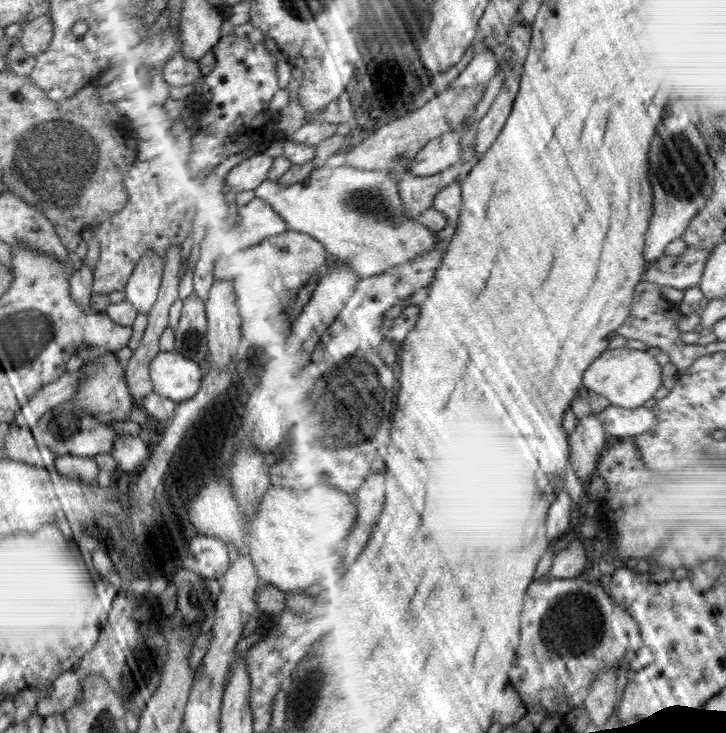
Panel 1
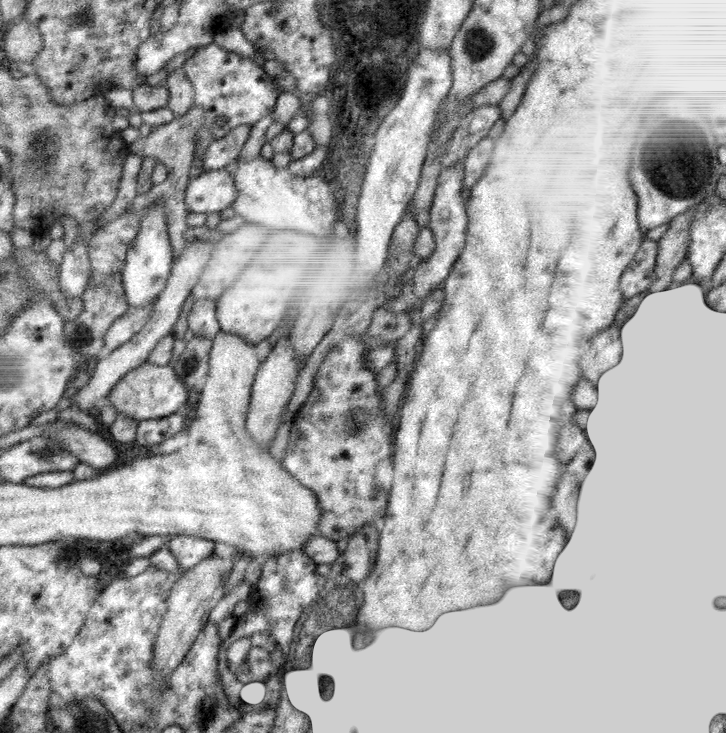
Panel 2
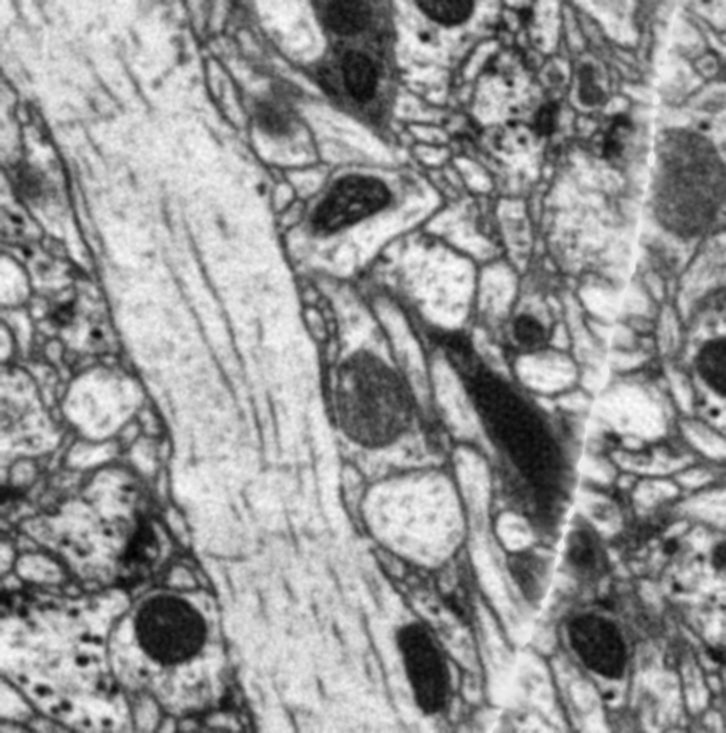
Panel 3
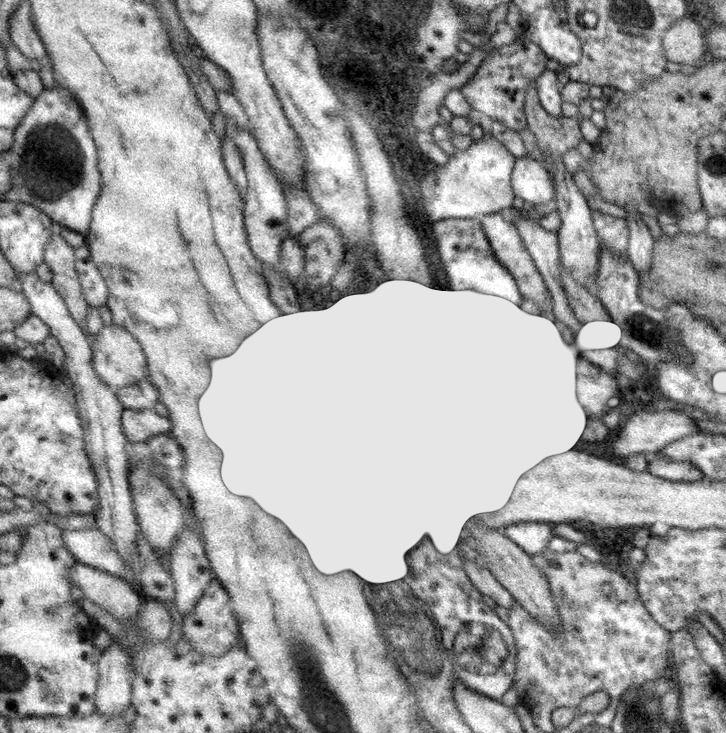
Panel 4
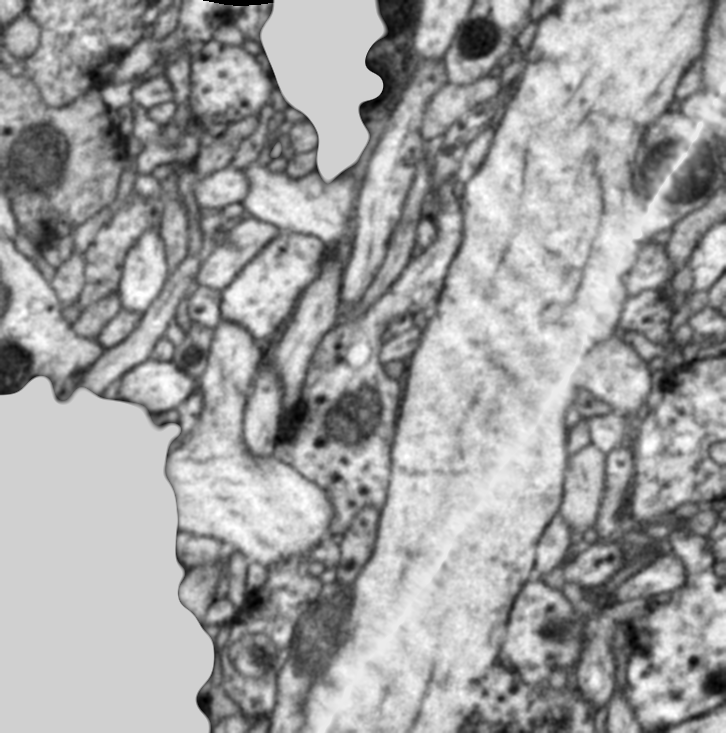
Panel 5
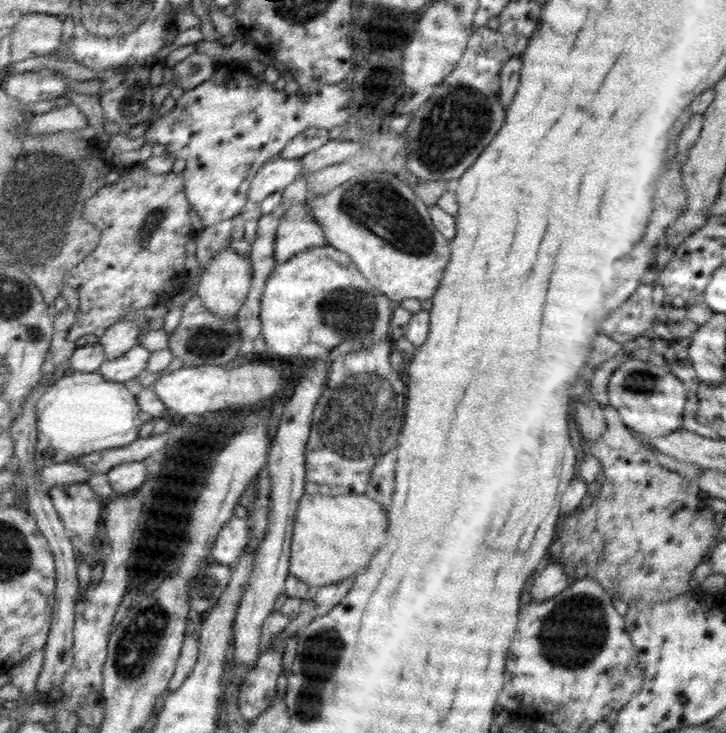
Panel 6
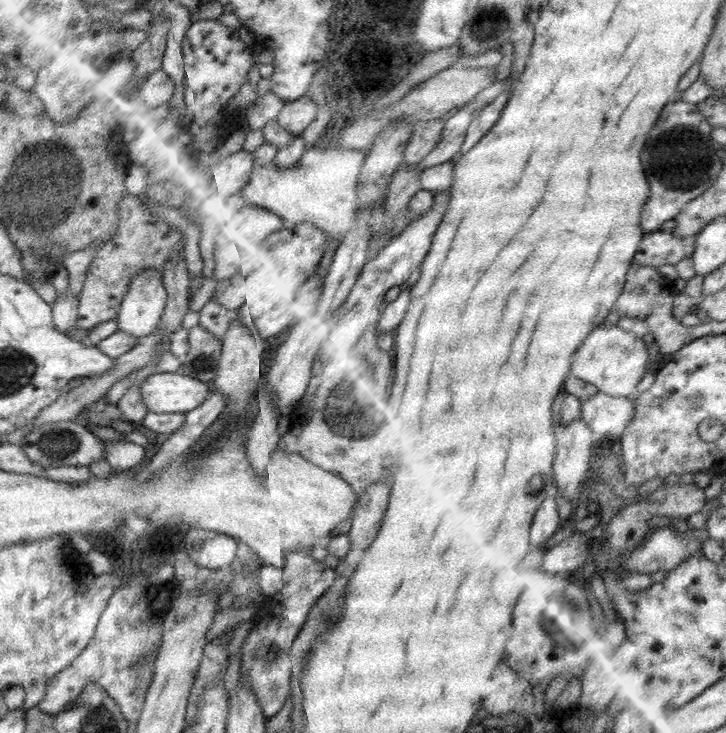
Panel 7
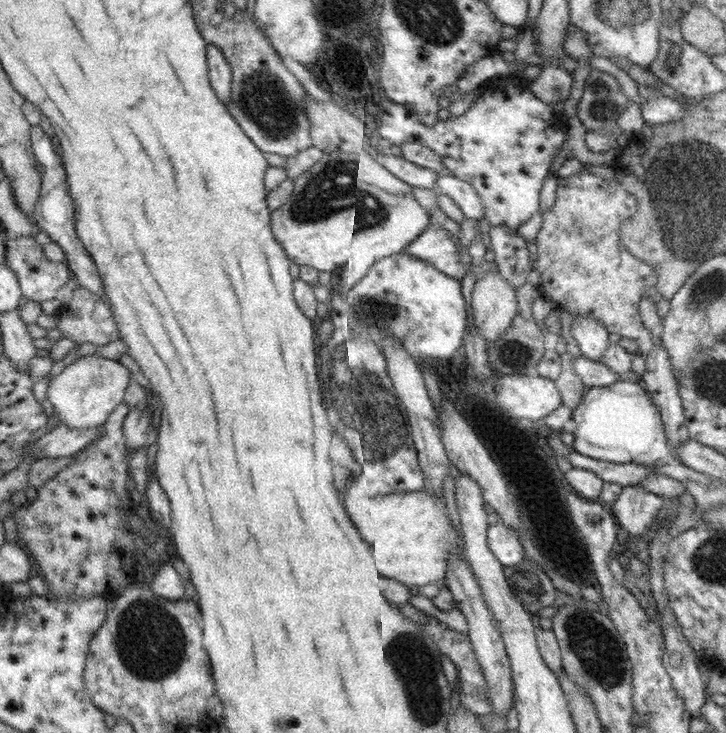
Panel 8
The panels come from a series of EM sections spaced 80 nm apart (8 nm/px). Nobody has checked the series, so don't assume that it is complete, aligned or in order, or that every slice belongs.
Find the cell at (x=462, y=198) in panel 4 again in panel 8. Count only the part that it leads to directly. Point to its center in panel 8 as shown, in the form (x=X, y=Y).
(x=335, y=208)

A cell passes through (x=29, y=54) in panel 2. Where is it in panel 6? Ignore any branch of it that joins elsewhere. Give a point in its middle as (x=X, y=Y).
(x=35, y=36)

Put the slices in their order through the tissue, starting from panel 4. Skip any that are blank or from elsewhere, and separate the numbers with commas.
4, 2, 5, 7, 1, 3, 8, 6

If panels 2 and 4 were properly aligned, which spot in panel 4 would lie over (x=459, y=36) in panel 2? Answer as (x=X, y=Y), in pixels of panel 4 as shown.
(x=255, y=21)

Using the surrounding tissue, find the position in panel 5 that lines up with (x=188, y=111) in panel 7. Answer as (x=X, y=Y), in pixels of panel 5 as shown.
(x=196, y=109)

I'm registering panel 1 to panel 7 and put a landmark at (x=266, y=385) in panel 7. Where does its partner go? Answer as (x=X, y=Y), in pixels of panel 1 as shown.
(x=253, y=401)

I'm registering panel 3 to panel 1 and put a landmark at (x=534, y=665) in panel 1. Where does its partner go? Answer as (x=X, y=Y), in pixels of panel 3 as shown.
(x=210, y=659)

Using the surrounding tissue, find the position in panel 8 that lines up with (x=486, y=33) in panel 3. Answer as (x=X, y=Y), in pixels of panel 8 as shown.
(x=481, y=50)

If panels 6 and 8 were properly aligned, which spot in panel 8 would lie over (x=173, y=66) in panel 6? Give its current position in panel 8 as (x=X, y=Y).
(x=563, y=74)

